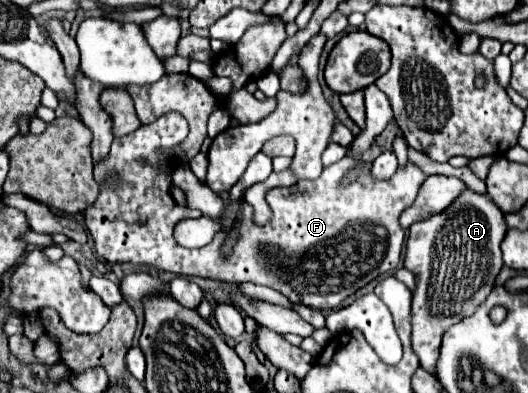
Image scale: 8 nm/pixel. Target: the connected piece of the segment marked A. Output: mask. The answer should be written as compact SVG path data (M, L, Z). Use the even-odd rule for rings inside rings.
M475 192L461 194L445 212L409 228L403 266L411 270L417 280L417 290L413 290L411 300L411 342L421 360L421 368L429 374L437 376L433 364L437 364L445 330L465 316L473 316L493 290L495 278L503 266L499 244L505 232L507 226L501 210L493 200Z

